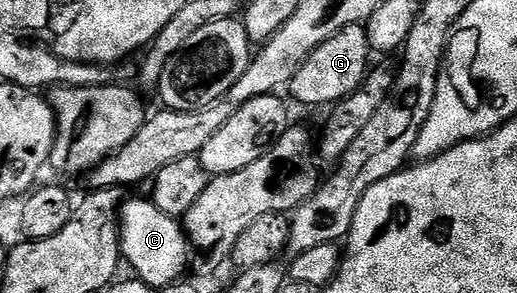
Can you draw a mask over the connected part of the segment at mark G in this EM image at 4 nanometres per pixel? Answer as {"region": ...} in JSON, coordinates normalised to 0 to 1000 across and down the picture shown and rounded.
{"region":[[[708,85],[660,96],[660,109],[636,123],[636,137],[629,137],[629,150],[611,164],[590,205],[590,218],[574,232],[574,259],[567,259],[559,283],[559,311],[586,362],[646,365],[650,348],[694,311],[720,222],[718,195],[721,174]]]}

